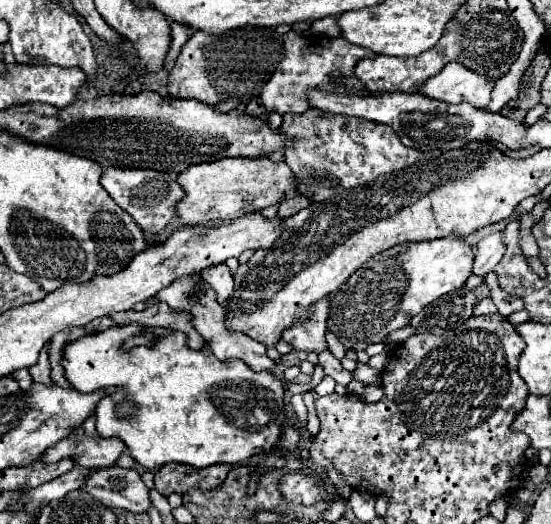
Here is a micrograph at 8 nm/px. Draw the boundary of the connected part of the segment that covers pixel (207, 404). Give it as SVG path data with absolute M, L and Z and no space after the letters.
M115 325L107 331L85 335L65 345L65 377L75 389L81 393L91 393L109 385L121 387L121 391L101 399L95 409L97 431L101 437L119 437L127 445L131 457L151 471L157 471L171 461L187 463L197 469L217 463L235 465L247 461L251 455L271 451L275 447L285 421L285 385L275 373L257 373L247 369L249 365L237 359L219 361L209 349L193 351L185 345L185 333L179 331L161 337L155 345L141 345L131 351L121 351L121 343L139 333L139 325Z

